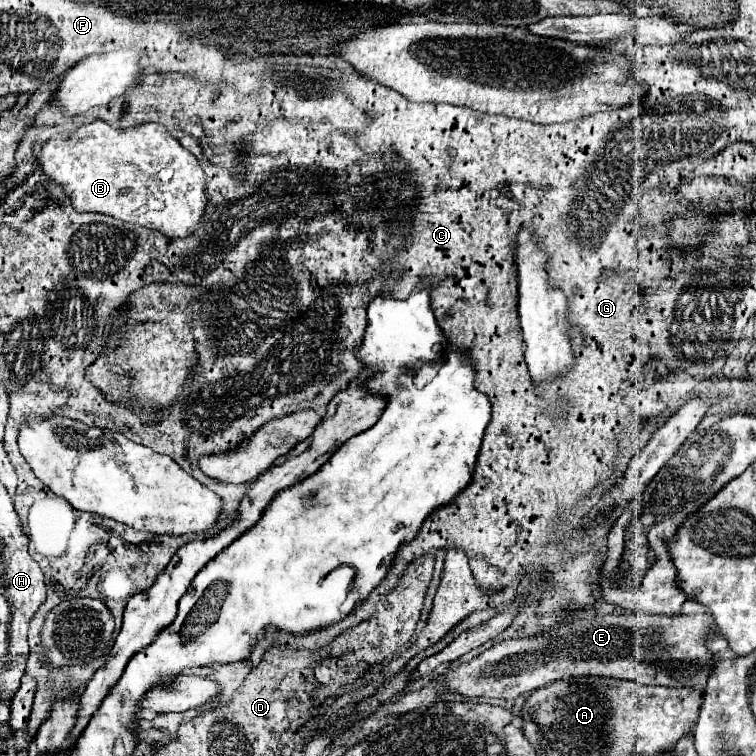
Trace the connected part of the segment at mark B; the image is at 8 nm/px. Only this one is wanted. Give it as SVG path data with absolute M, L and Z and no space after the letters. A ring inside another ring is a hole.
M96 119L92 121L90 125L82 125L72 137L64 139L64 137L56 137L52 141L48 141L44 147L42 147L42 155L40 155L40 165L46 173L48 179L60 183L64 187L64 191L68 193L70 201L72 201L72 207L76 211L92 211L92 213L104 213L104 215L112 215L116 219L122 219L122 221L128 221L128 223L136 223L136 225L142 225L142 227L148 227L148 229L156 229L156 231L162 231L164 235L168 237L186 237L188 233L196 231L198 229L198 223L200 223L200 217L206 209L206 195L204 195L204 187L206 187L206 175L198 163L198 159L186 151L176 139L170 137L168 129L160 123L144 123L144 125L138 125L138 127L132 127L132 129L126 129L126 131L116 131L112 129L108 123Z

